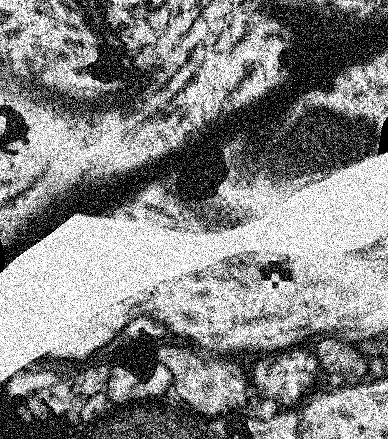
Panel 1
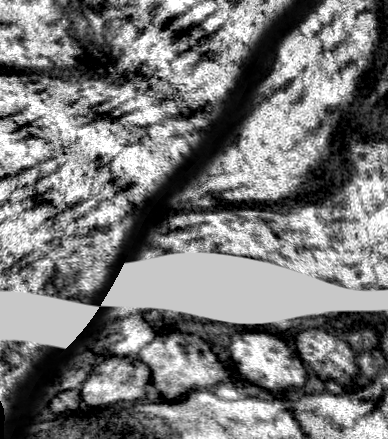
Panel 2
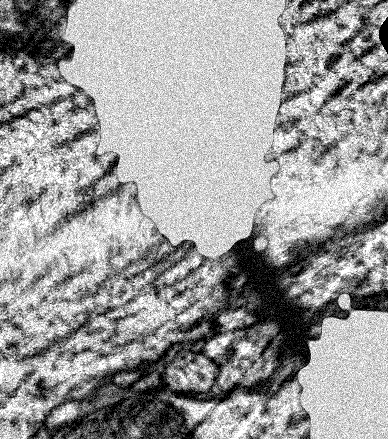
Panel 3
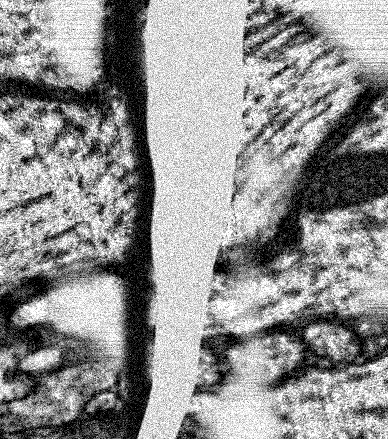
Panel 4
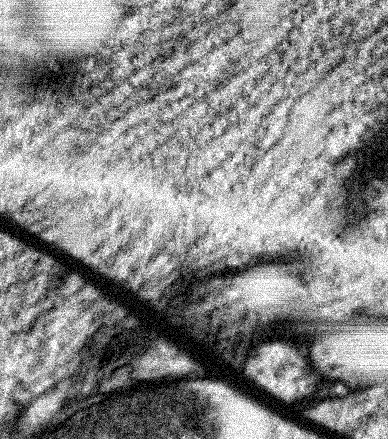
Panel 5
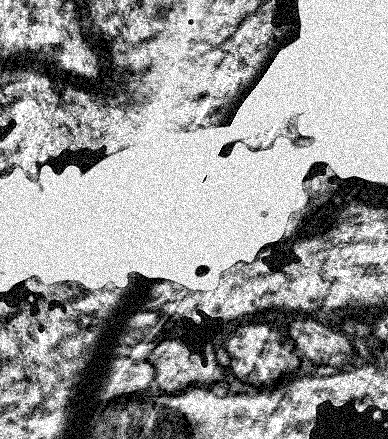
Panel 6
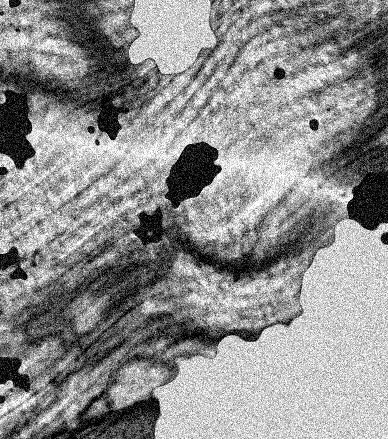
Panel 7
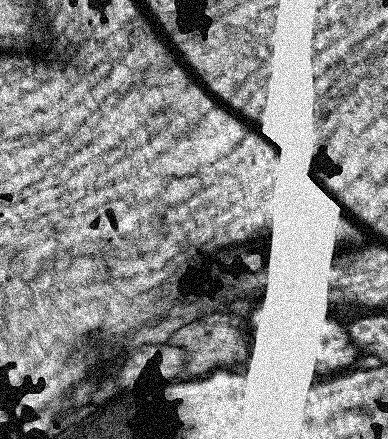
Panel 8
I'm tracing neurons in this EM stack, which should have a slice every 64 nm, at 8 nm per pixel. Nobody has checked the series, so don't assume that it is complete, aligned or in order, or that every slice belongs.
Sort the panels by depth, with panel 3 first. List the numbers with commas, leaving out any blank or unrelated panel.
3, 8, 5, 2, 6, 7, 4, 1

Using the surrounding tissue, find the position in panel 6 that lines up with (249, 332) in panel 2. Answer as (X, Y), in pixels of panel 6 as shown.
(250, 322)

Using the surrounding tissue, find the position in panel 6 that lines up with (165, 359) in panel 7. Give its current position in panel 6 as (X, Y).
(145, 360)

